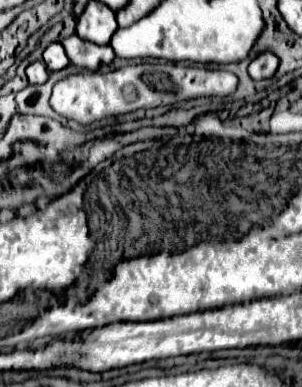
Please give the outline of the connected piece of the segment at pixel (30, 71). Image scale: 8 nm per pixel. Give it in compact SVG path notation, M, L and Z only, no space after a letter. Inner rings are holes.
M39 60L39 62L33 62L33 64L27 68L27 78L29 78L29 84L47 82L49 70L47 70L47 66L45 66L41 60Z

